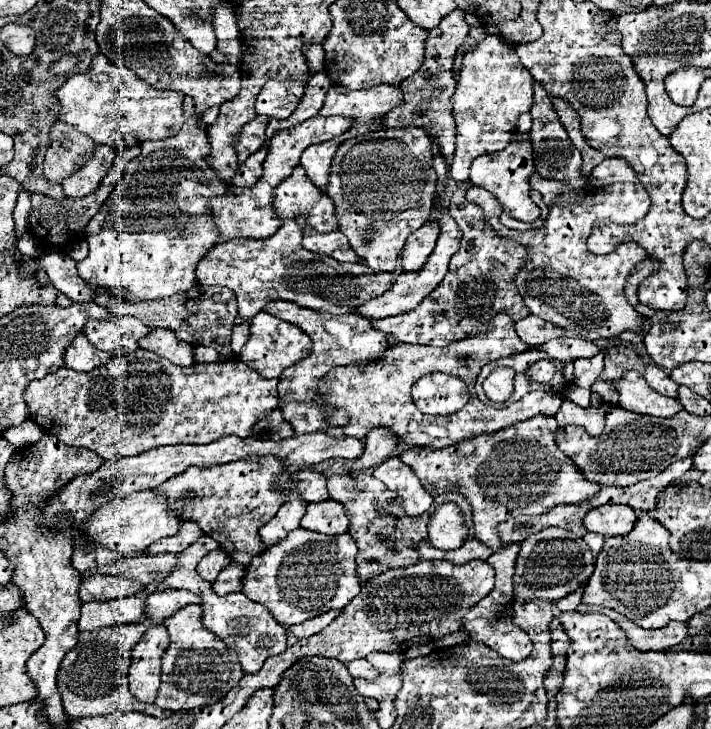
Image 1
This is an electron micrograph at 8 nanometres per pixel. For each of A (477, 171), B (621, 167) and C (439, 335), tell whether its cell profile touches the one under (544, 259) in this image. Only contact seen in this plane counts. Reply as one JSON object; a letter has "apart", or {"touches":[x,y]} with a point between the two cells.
{"A":{"touches":[489,192]},"B":{"touches":[619,181]},"C":{"touches":[504,239]}}

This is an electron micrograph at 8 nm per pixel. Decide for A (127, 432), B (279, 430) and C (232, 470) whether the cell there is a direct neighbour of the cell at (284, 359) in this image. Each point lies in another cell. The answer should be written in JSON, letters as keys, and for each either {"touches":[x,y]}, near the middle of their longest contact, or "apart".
{"A":{"touches":[256,370]},"B":"apart","C":"apart"}

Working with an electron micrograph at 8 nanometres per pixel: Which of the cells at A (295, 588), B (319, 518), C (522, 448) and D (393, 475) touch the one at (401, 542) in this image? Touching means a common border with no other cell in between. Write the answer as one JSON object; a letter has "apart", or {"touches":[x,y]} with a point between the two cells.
{"A":{"touches":[355,556]},"B":{"touches":[345,510]},"C":{"touches":[450,492]},"D":{"touches":[400,498]}}

